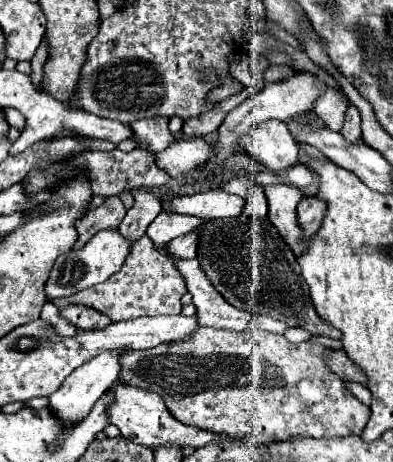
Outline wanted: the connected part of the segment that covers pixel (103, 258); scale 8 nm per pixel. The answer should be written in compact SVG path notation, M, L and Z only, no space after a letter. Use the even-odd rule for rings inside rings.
M101 230L81 250L71 250L71 252L59 256L49 272L47 282L45 282L47 298L49 300L65 298L65 296L77 294L83 288L91 288L95 284L105 282L111 274L115 274L123 266L129 246L131 246L131 242L125 240L117 230ZM63 264L65 264L65 270L63 270Z

